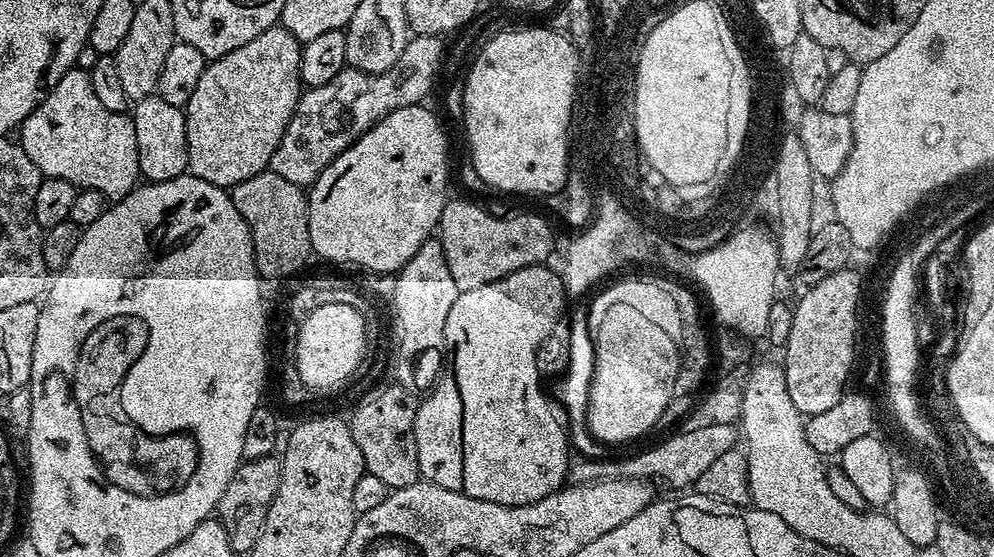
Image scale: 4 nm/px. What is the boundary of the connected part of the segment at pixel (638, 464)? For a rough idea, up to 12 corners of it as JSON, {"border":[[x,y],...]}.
{"border":[[730,424],[685,429],[618,462],[573,461],[569,479],[691,487],[726,450]]}

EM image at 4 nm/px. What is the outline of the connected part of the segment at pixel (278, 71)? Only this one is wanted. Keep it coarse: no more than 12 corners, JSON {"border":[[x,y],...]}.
{"border":[[267,28],[205,63],[188,172],[231,190],[272,163],[302,45]]}

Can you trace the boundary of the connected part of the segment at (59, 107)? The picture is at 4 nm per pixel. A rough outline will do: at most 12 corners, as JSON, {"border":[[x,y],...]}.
{"border":[[69,68],[18,129],[45,177],[109,201],[141,179],[131,115]]}

